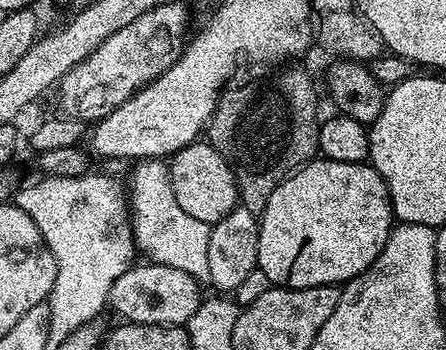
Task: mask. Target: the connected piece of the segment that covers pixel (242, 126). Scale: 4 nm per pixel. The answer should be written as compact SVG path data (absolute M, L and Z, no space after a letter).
M291 68L280 69L280 74L264 90L224 89L205 131L206 141L235 171L242 209L253 212L256 216L262 215L267 198L288 176L294 174L300 166L306 166L319 154L321 113L319 114L319 102L315 99L315 86L305 71L287 69Z

